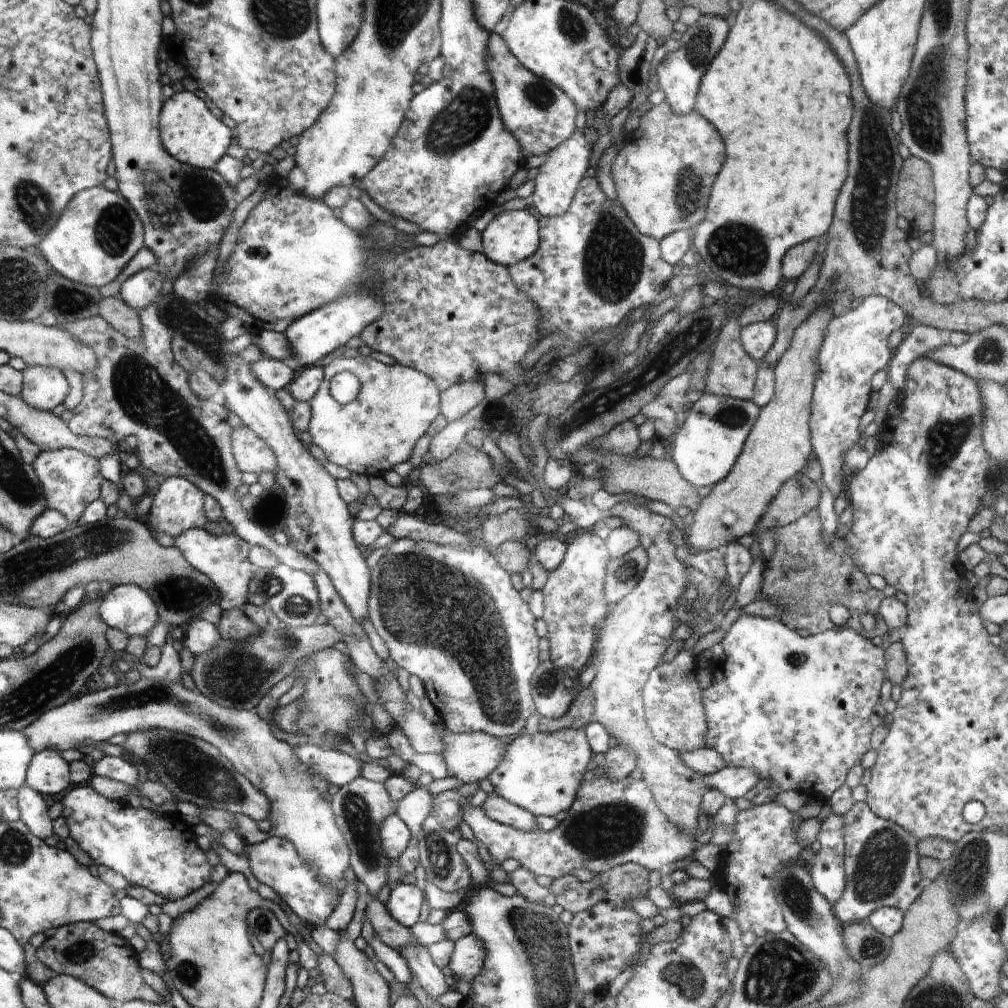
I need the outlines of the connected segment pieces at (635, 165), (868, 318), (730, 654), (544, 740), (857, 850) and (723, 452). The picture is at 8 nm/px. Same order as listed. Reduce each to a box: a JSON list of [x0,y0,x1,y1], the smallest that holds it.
[[612,101,726,242],[808,295,909,498],[703,614,887,801],[488,728,592,817],[832,802,928,924],[672,393,759,488]]

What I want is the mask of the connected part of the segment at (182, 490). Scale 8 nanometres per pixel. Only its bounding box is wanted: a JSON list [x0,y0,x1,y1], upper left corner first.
[147,477,209,538]

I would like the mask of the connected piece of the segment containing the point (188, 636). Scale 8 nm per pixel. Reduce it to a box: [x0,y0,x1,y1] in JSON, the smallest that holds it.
[184,619,222,656]

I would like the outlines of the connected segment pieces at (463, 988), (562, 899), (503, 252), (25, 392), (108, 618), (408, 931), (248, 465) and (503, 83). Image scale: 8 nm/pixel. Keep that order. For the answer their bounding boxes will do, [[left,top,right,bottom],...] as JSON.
[[446,934,487,995],[549,874,606,915],[481,209,540,267],[20,366,68,412],[98,584,158,637],[366,898,422,956],[232,426,279,475],[487,32,578,158]]

